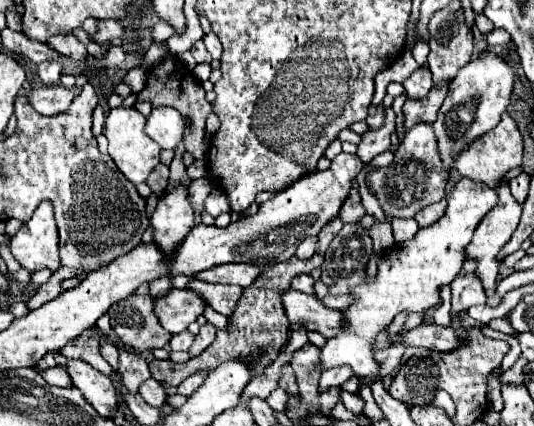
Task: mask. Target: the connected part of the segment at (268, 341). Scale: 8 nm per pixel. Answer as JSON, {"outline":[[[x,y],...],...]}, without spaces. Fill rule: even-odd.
{"outline":[[[336,217],[334,223],[328,223],[320,233],[318,233],[318,247],[316,247],[316,253],[312,259],[306,259],[306,261],[300,261],[298,257],[292,257],[288,261],[282,261],[282,263],[274,263],[272,267],[266,267],[262,271],[262,275],[250,285],[244,289],[244,295],[242,299],[238,301],[236,305],[236,311],[234,315],[230,317],[230,327],[226,327],[226,331],[218,329],[216,333],[216,339],[214,343],[204,349],[198,357],[192,357],[190,361],[186,363],[174,363],[170,359],[166,361],[160,361],[160,359],[154,359],[150,363],[150,373],[154,379],[158,379],[160,383],[168,383],[168,385],[178,385],[182,383],[188,375],[192,375],[194,371],[198,369],[206,369],[206,371],[212,371],[212,367],[218,367],[218,363],[222,361],[228,361],[228,359],[238,359],[238,355],[246,355],[246,351],[254,351],[254,347],[266,347],[266,365],[272,363],[276,357],[278,357],[278,351],[280,347],[286,343],[288,335],[288,317],[284,313],[284,305],[282,305],[282,295],[286,291],[290,291],[290,281],[294,275],[300,275],[300,273],[310,273],[314,267],[320,267],[322,261],[324,261],[324,251],[330,247],[330,241],[340,233],[342,229],[342,221]]]}

